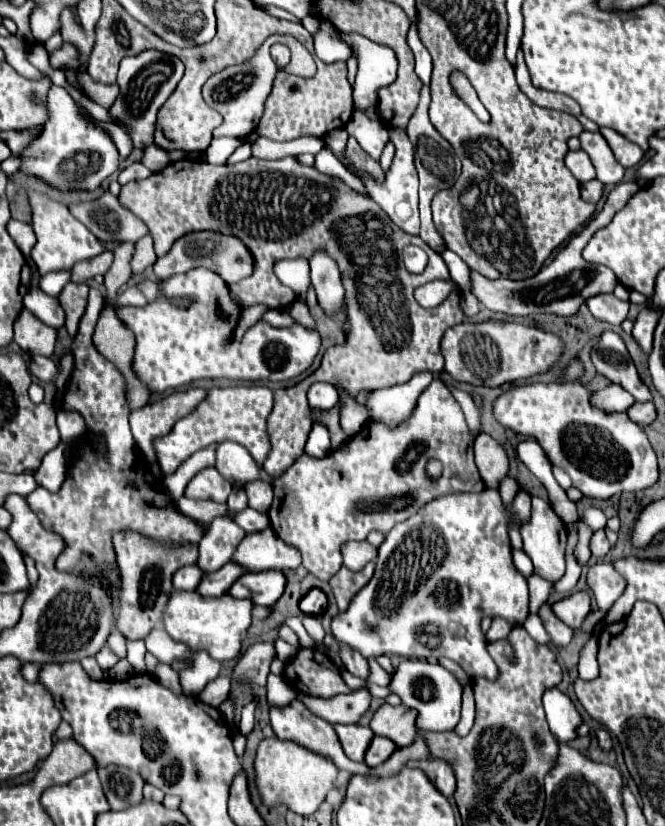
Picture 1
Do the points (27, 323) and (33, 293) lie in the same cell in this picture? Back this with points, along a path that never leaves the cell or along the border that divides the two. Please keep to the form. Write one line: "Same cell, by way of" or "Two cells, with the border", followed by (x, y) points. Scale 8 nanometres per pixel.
Two cells, with the border (23, 307), (26, 308), (26, 310), (28, 310), (30, 314), (36, 316), (38, 320), (41, 320), (44, 324), (47, 324), (48, 326), (58, 329)

